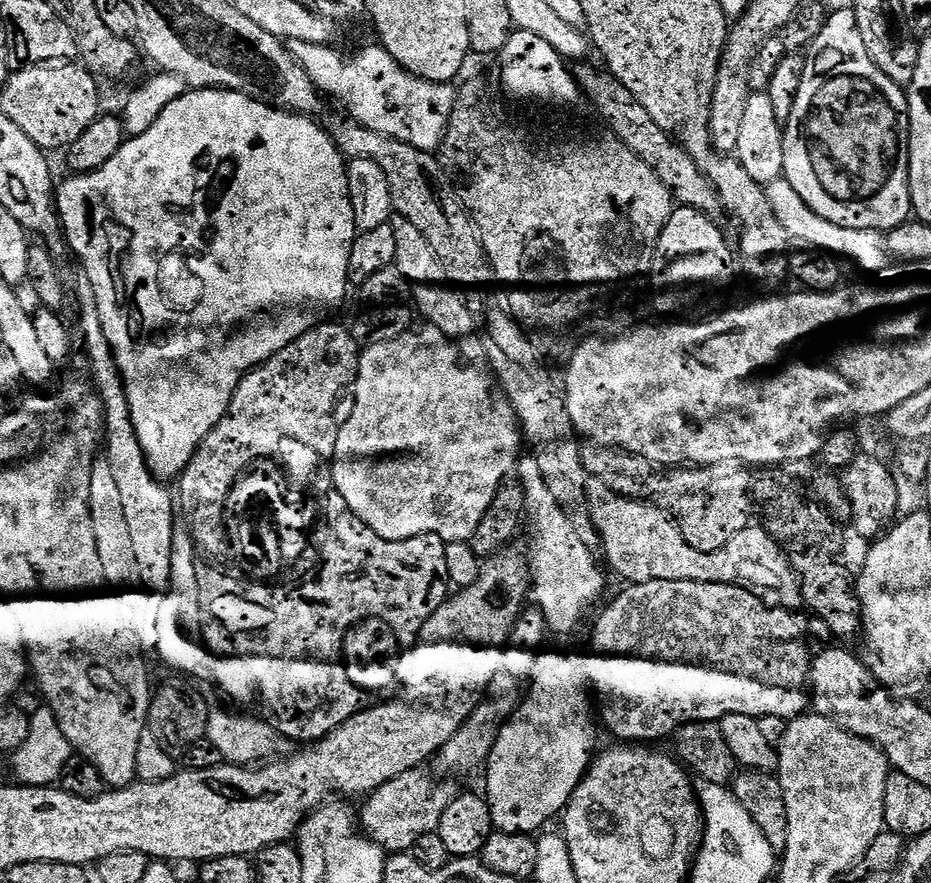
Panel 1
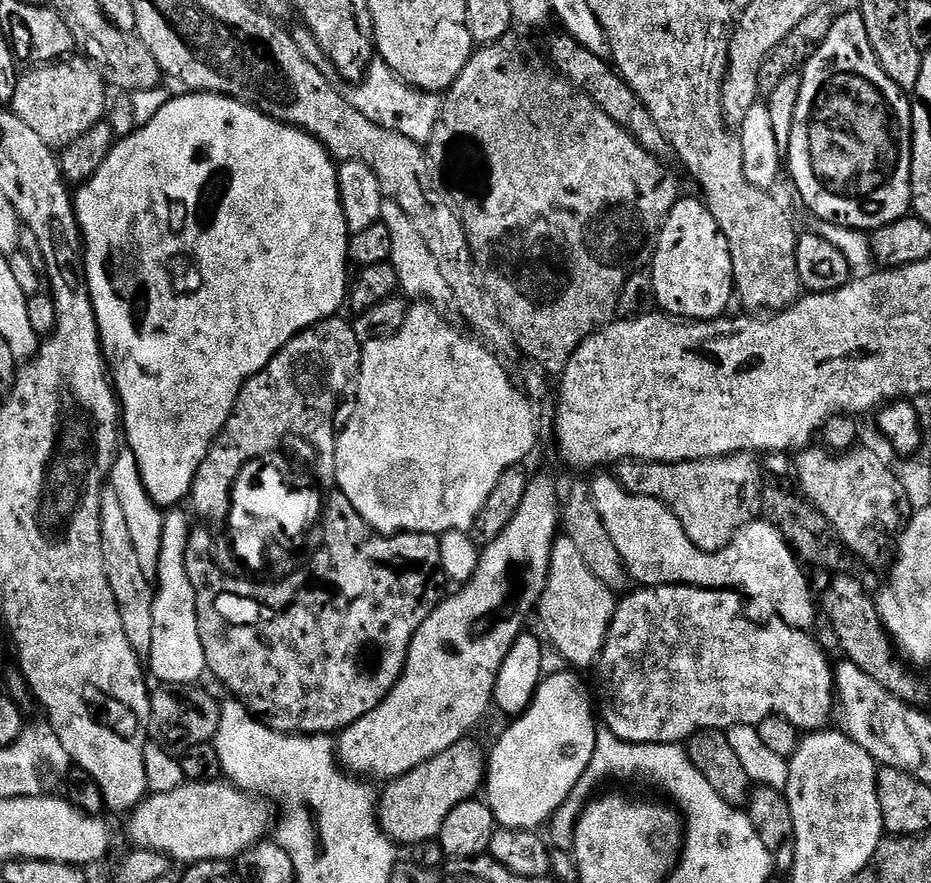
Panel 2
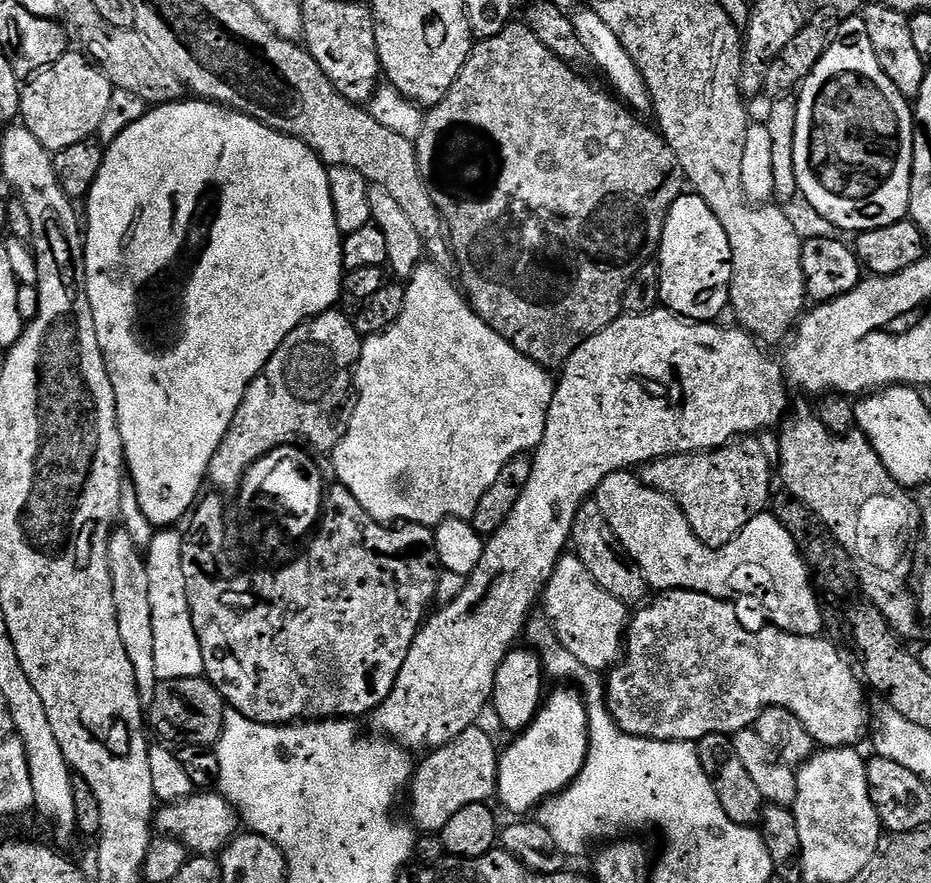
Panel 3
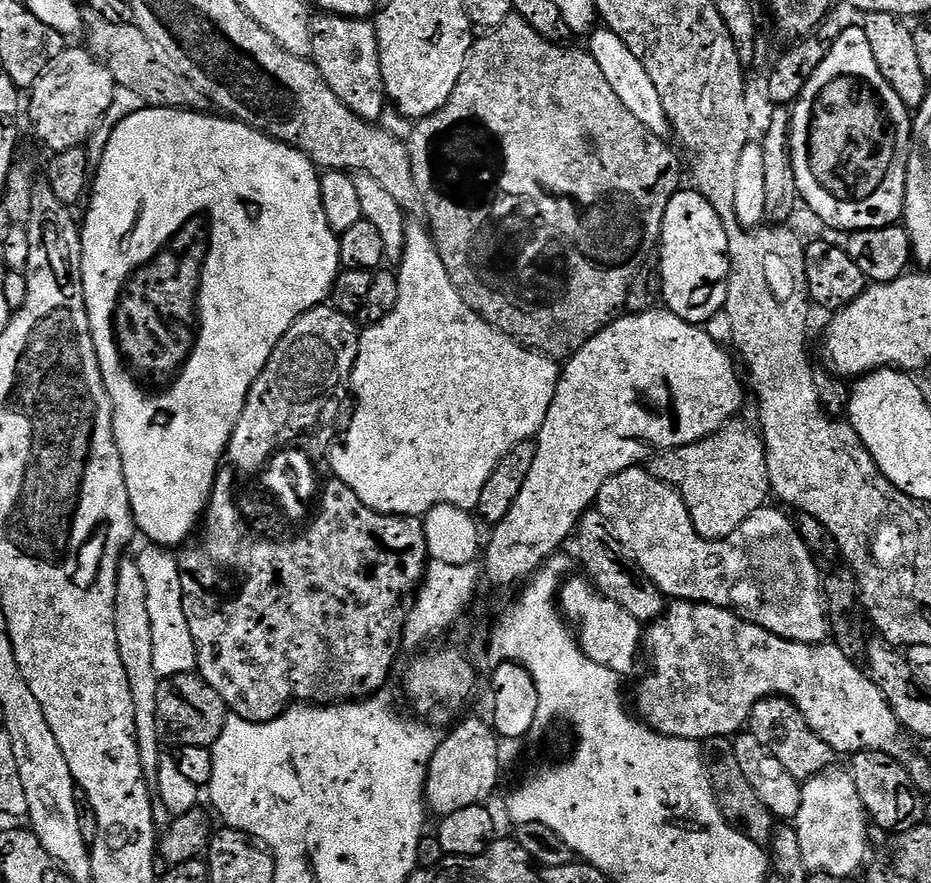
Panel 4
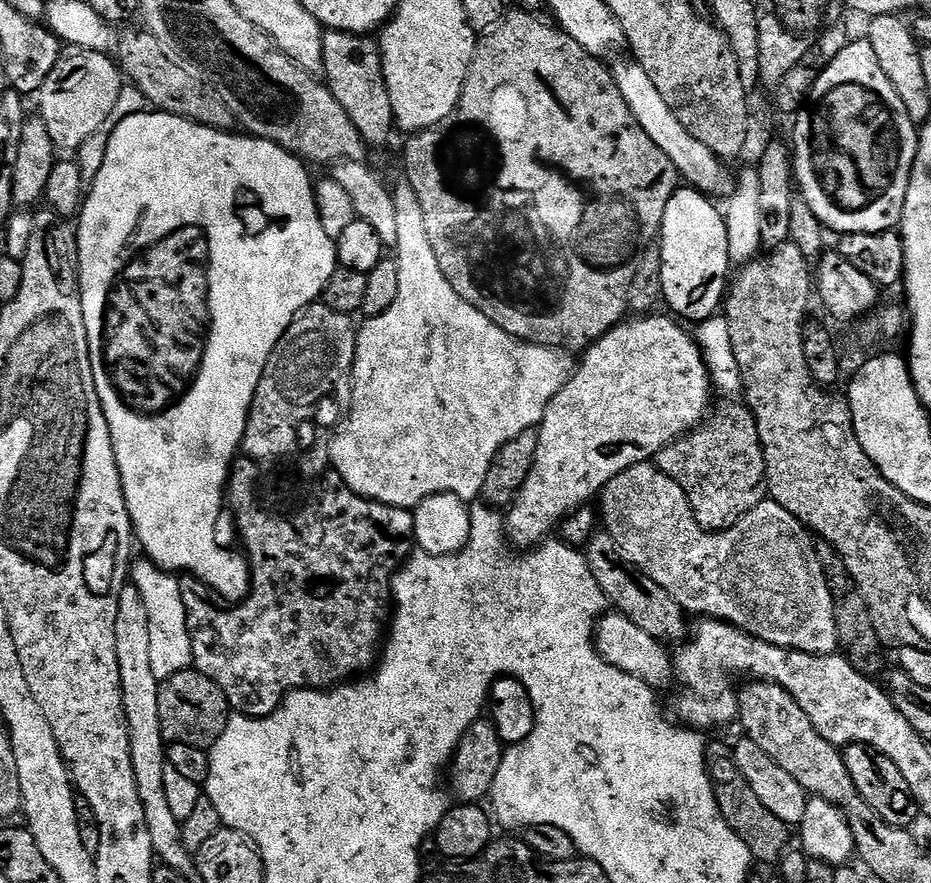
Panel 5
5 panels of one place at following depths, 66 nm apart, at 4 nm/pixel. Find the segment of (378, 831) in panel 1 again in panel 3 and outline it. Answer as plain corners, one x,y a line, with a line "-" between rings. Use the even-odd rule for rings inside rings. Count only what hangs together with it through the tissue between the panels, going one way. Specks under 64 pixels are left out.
476,724
425,755
428,757
419,761
408,787
413,825
423,833
438,834
463,806
491,801
497,793
499,755
491,736

